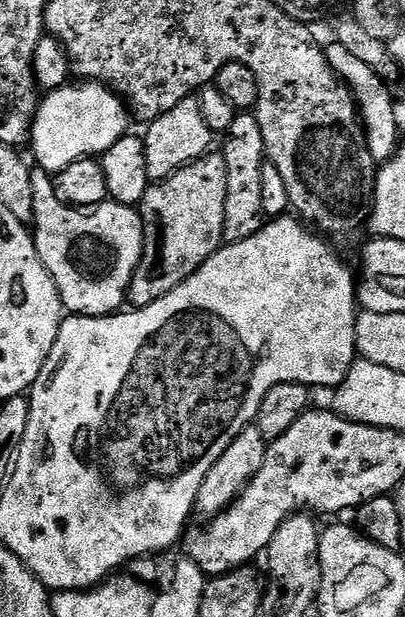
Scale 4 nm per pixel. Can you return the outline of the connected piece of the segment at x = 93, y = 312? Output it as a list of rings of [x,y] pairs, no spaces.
[[[41,168],[31,173],[31,186],[34,247],[56,284],[63,307],[71,315],[83,318],[105,318],[121,311],[146,243],[137,209],[113,200],[90,209],[67,206],[56,196],[53,177]]]

